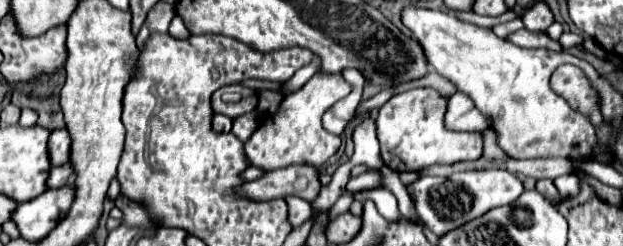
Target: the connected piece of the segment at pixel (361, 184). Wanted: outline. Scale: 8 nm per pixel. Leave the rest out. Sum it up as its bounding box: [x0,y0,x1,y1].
[345,171,381,193]

